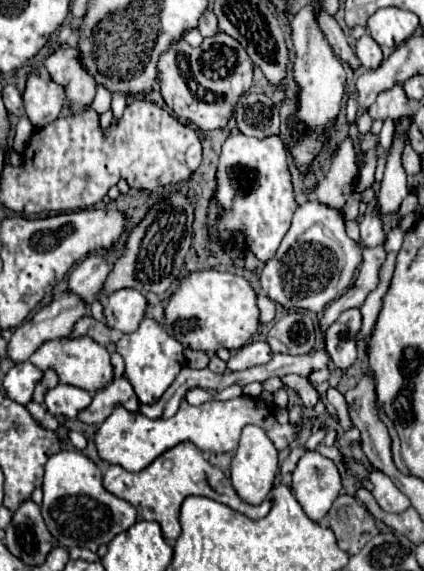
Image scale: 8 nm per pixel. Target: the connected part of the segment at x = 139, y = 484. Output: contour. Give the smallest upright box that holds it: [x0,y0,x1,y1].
[104,442,272,540]

